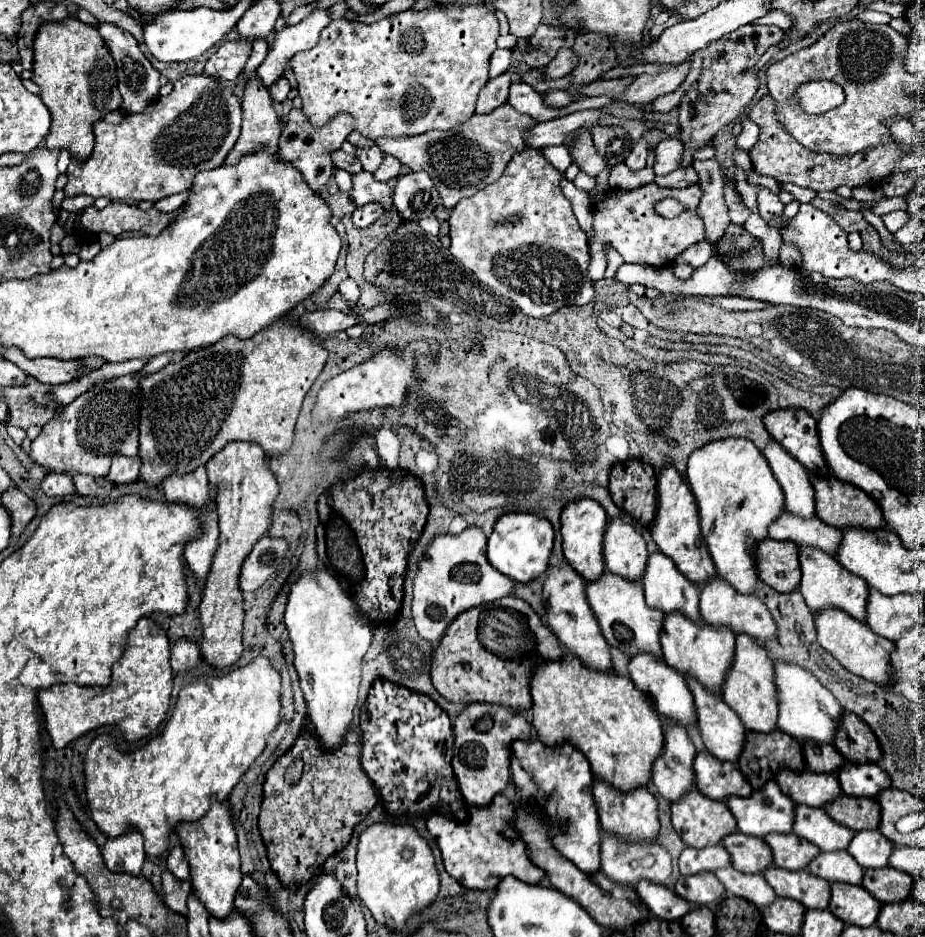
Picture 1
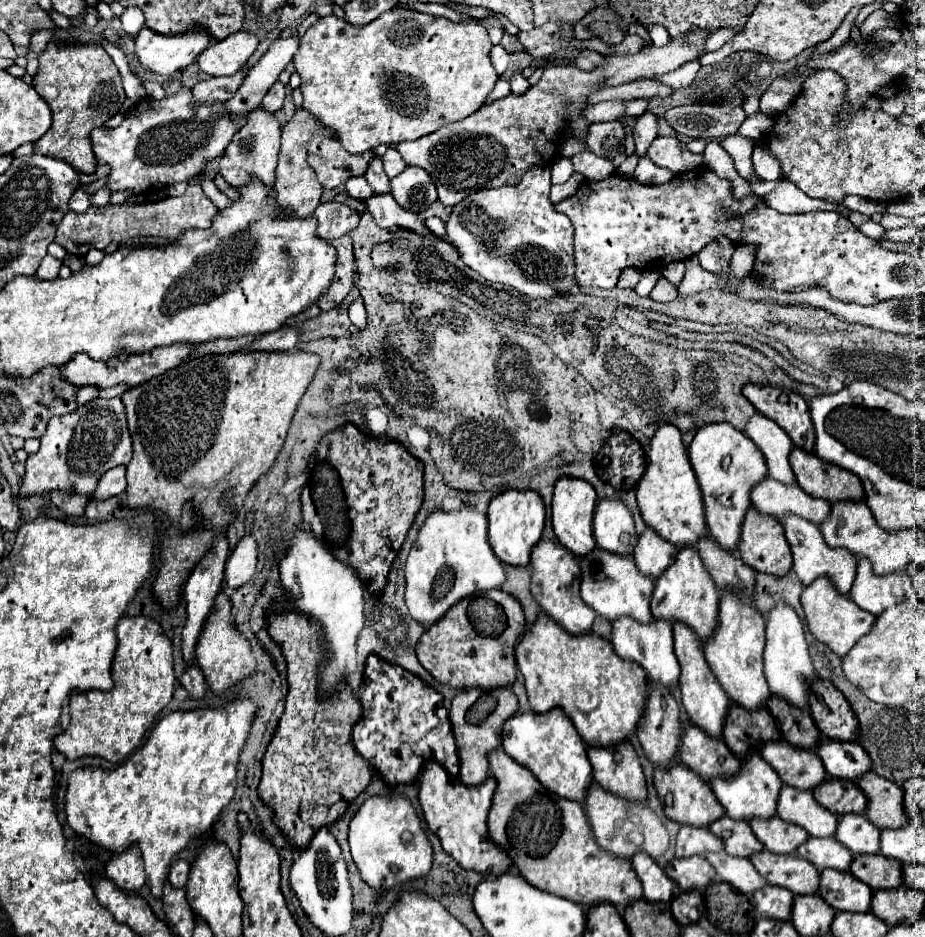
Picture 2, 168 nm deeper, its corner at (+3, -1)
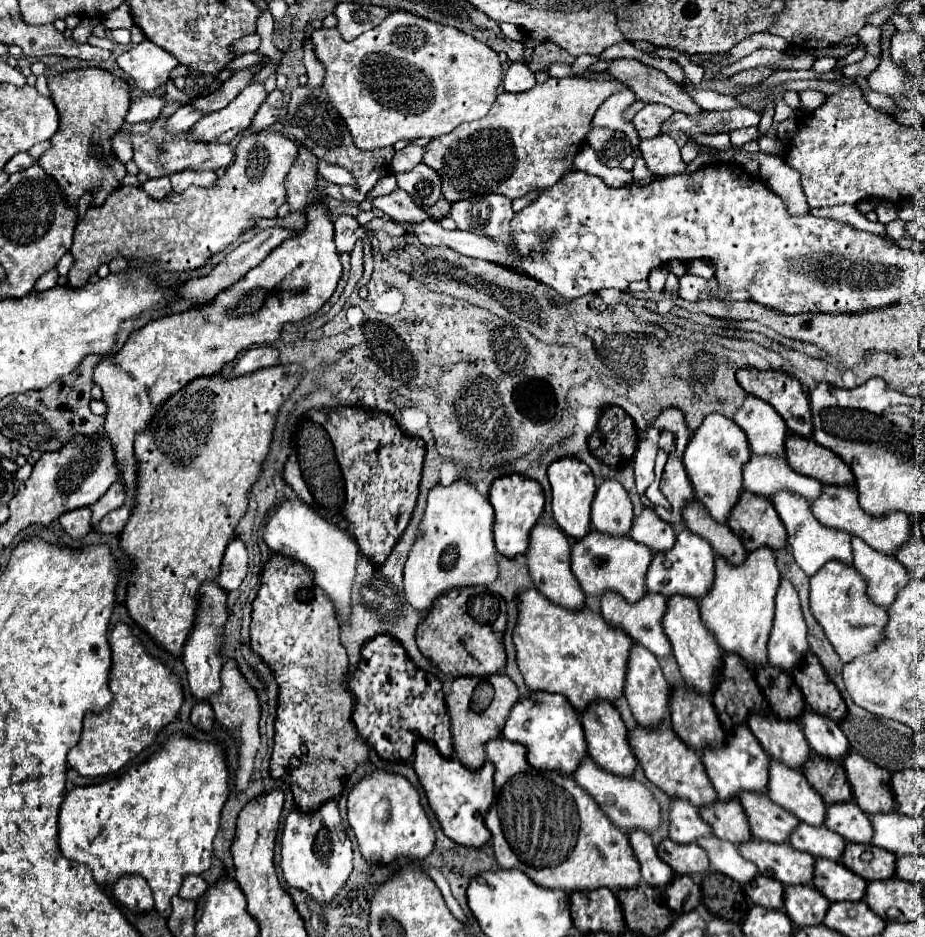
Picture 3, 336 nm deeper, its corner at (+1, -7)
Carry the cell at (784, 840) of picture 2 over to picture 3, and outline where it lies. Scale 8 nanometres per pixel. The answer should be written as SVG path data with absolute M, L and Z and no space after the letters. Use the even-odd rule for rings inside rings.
M748 794L748 798L740 804L748 816L752 836L762 842L784 844L800 824L794 814L788 814L784 808L776 806L768 796L756 798L756 794Z

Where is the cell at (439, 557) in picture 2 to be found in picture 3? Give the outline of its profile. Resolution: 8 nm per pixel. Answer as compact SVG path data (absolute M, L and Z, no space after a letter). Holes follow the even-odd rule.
M452 482L450 486L434 486L428 494L428 506L424 518L420 522L418 538L408 554L404 566L404 594L408 604L418 612L428 612L434 600L454 588L468 588L468 586L490 586L498 580L498 562L496 562L496 548L492 536L494 524L494 510L472 484L466 482Z

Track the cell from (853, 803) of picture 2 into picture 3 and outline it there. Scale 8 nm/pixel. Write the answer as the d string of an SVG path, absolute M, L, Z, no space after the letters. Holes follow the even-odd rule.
M812 754L812 758L804 764L802 772L828 806L854 800L852 790L848 786L848 778L844 774L844 766L832 760L824 760L818 754Z

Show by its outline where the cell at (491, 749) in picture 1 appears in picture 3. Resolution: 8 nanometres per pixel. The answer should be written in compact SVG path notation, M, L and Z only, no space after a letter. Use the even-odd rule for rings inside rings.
M494 674L492 678L488 678L488 682L494 688L494 698L488 704L488 708L482 710L480 714L476 714L472 710L472 694L474 694L476 686L480 684L478 678L456 678L452 682L452 692L446 696L446 706L448 706L448 714L450 714L450 722L452 722L450 730L452 730L454 754L468 770L478 770L478 768L484 766L484 762L486 762L486 758L484 758L486 742L502 738L504 722L506 722L512 706L518 702L518 688L508 676Z

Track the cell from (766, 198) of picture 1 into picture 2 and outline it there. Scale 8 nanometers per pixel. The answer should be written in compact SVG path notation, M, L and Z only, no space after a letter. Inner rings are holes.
M734 134L734 136L726 136L722 140L722 146L734 158L734 166L736 166L738 174L742 178L752 178L754 176L754 166L752 166L754 140L746 138L742 134Z

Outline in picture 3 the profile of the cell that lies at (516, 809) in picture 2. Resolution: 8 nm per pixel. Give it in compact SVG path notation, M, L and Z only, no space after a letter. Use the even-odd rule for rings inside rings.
M504 738L490 740L486 744L486 758L496 768L494 804L486 814L486 826L492 832L492 848L500 868L522 870L538 886L562 890L566 894L598 888L608 888L618 894L620 890L630 890L640 884L640 866L632 852L628 836L612 826L612 822L574 782L574 778L532 768L526 762L526 750L520 744L508 742Z

